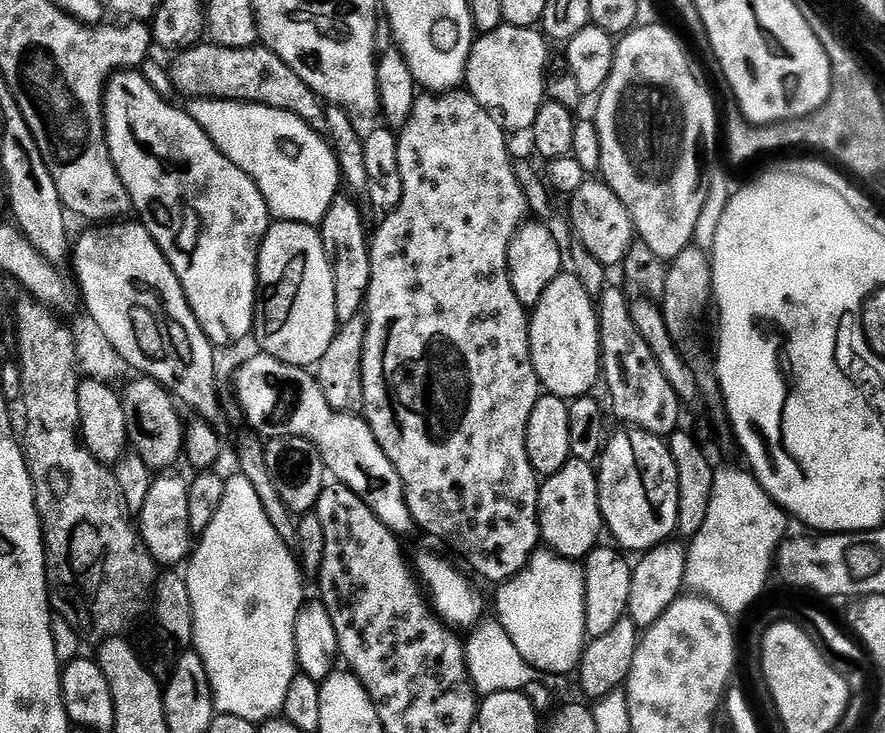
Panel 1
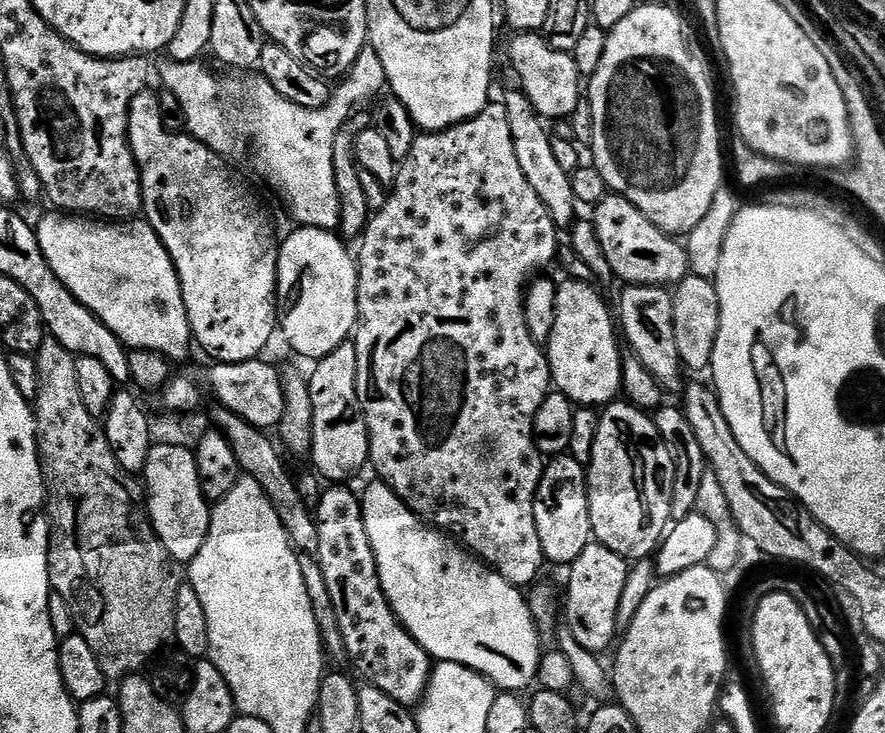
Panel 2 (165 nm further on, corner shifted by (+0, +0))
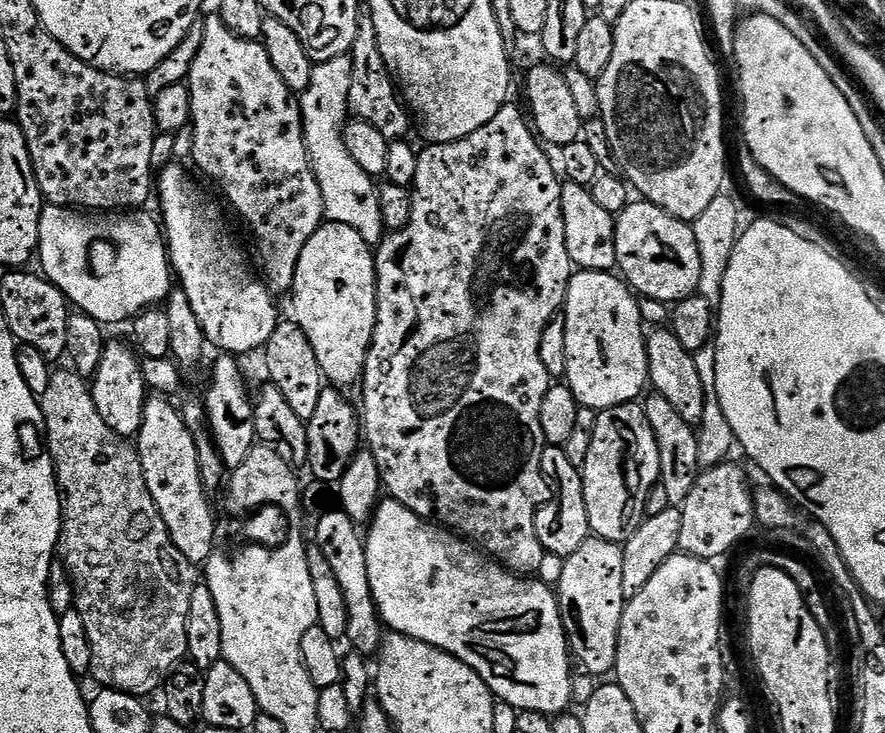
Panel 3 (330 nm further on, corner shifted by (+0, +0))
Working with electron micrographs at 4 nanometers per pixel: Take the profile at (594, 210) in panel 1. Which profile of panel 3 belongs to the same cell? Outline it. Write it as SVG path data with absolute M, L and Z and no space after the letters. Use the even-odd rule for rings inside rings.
M643 198L629 202L615 217L615 221L618 272L633 292L645 301L657 300L667 306L675 306L681 300L699 293L702 257L695 230L689 221L674 218L666 214L666 210Z

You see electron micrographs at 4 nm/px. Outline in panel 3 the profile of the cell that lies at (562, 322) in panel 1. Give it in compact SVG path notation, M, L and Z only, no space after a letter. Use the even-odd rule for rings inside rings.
M573 271L572 281L564 299L562 315L566 322L566 383L579 407L603 410L619 404L639 401L645 395L644 387L647 389L650 384L648 341L646 327L644 328L644 316L640 313L639 303L641 304L641 301L637 293L633 292L615 271Z

